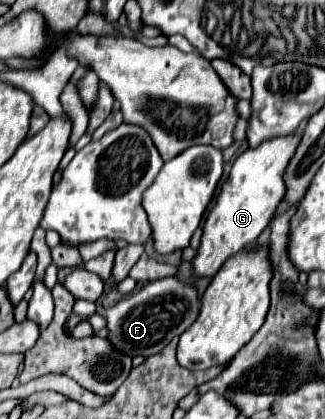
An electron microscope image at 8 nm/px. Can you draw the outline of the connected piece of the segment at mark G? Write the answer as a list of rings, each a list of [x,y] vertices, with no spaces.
[[[282,135],[258,145],[256,149],[246,149],[234,161],[228,179],[220,187],[216,205],[204,221],[202,241],[192,259],[192,273],[196,277],[214,277],[228,257],[236,255],[244,247],[250,247],[256,241],[256,237],[264,231],[264,227],[270,223],[276,205],[284,197],[286,187],[282,175],[290,157],[294,155],[298,141],[300,135]]]

